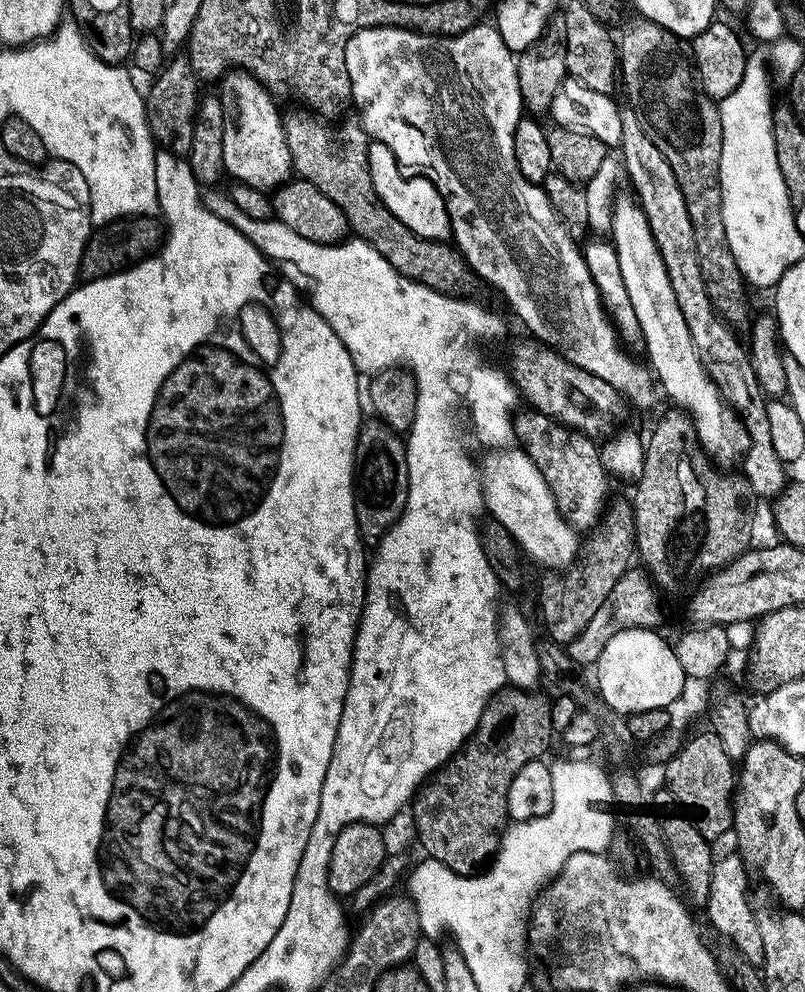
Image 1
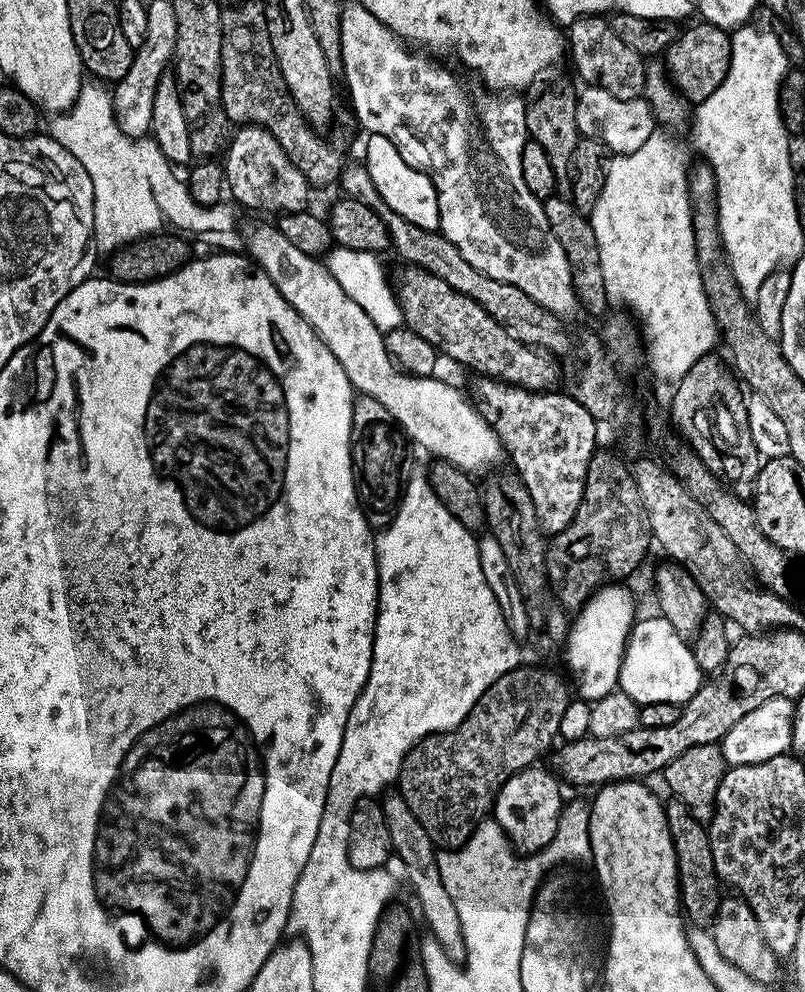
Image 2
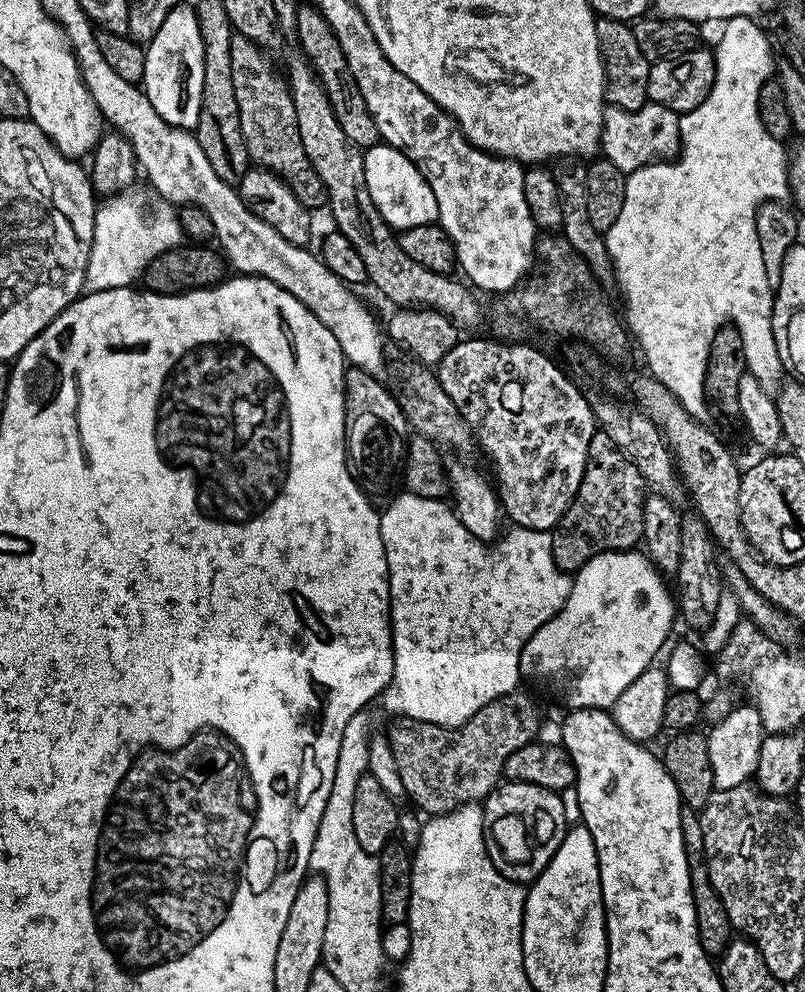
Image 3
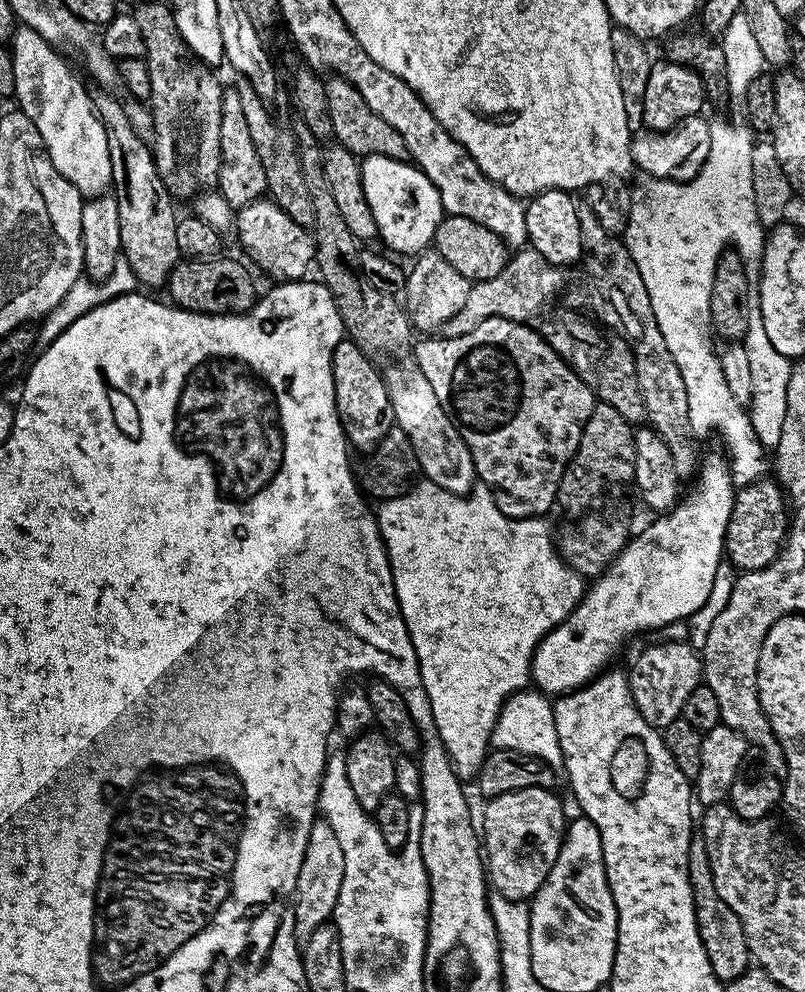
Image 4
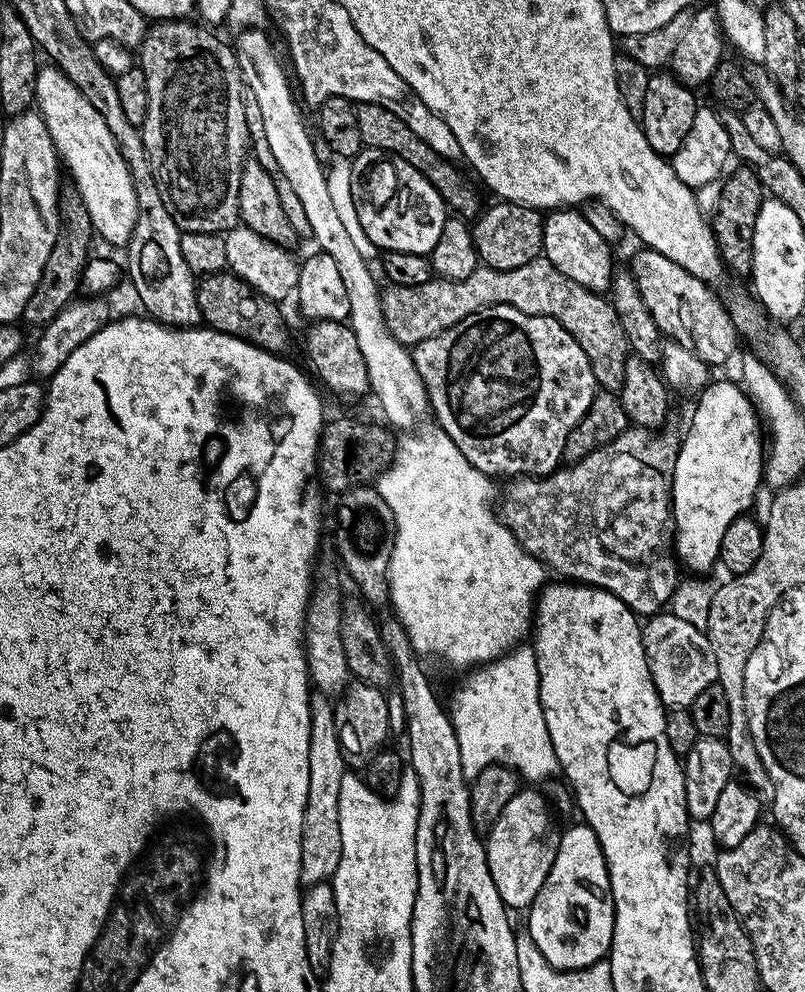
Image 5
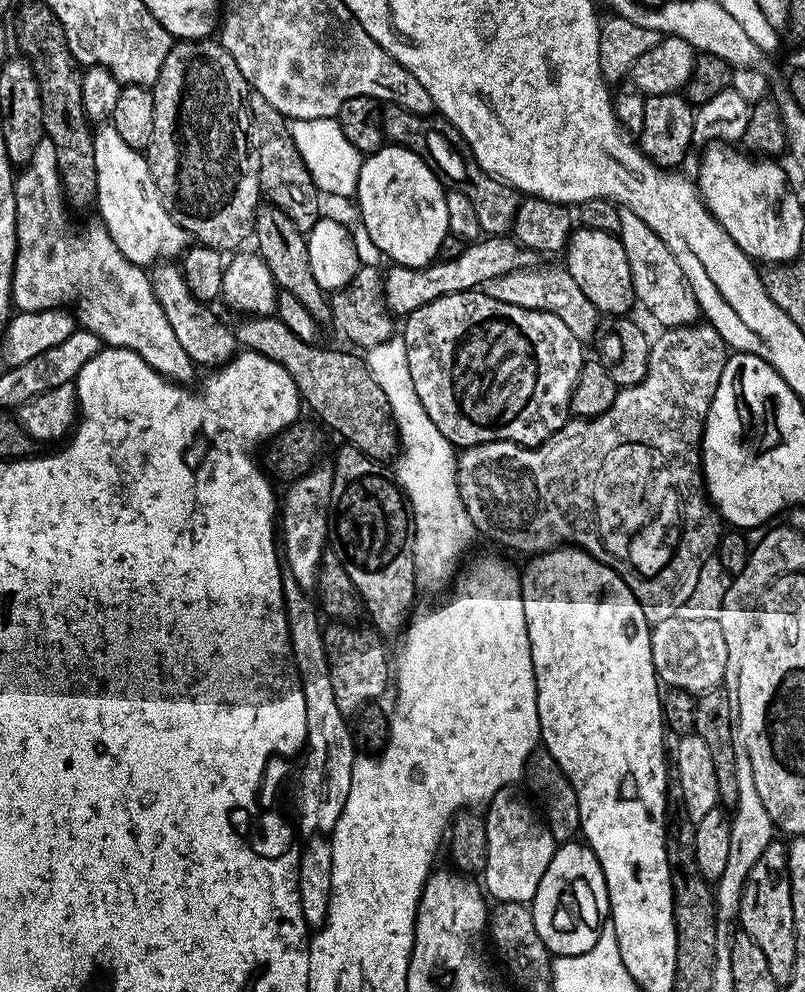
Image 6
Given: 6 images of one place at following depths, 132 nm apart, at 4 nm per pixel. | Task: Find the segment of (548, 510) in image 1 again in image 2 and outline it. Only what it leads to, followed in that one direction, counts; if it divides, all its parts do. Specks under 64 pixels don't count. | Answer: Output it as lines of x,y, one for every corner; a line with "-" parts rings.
271,223
260,224
252,233
247,233
246,252
267,274
268,280
275,286
279,296
284,299
284,303
288,304
292,311
302,314
302,318
306,318
308,325
320,335
322,342
326,342
330,354
334,354
342,370
346,370
346,378
352,383
353,389
361,396
369,396
375,398
377,402
382,402
382,406
386,406
386,410
394,414
394,418
400,424
400,429
408,435
409,441
417,449
418,447
425,448
432,458
449,460
451,464
469,474
488,472
491,468
499,466
500,459
502,461
505,459
506,453
500,445
498,434
494,434
492,427
482,418
480,411
474,407
465,393
463,396
454,385
447,384
444,380
436,380
435,375
411,376
409,372
402,371
392,361
384,345
384,333
378,326
374,326
374,322
370,322
370,314
366,314
366,310
362,310
362,306
358,306
358,302
354,302
354,298
350,298
350,294
346,294
346,290
338,286
338,282
328,273
323,263
317,262
313,257
298,250

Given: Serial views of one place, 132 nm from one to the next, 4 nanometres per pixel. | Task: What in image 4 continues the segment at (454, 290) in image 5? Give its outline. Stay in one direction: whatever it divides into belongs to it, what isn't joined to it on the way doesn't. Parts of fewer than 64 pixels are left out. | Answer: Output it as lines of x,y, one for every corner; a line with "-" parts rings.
531,246
521,247
509,259
502,274
489,280
478,280
473,283
470,295
466,297
466,306
462,306
462,310
458,310
458,314
454,314
450,322
444,324
443,335
470,334
470,330
474,330
478,322
495,316
505,316
508,320
525,324
527,328
535,330
559,356
567,357
572,369
587,382
588,389
599,403
614,406
618,414
622,414
622,418
626,418
629,424
639,425
645,419
644,403
642,390
638,390
638,374
634,370
634,358
630,346
620,333
609,330
602,323
597,305
594,303
593,293
585,277
576,271
577,269
572,266
563,268
546,262
546,258
542,258
542,254
535,252

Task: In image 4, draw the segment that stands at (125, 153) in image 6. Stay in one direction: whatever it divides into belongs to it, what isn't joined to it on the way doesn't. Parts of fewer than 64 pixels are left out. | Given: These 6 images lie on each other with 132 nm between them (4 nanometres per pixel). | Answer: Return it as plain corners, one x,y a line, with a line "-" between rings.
17,27
12,33
10,51
14,62
15,103
20,103
17,104
19,111
24,112
34,126
38,126
38,134
42,134
44,148
50,162
54,162
54,170
58,170
58,174
62,174
62,178
73,184
85,198
107,193
112,183
110,150
106,146
106,130
96,116
96,109
92,107
89,89
84,89
83,82
68,69
67,62
60,57
63,55
34,30

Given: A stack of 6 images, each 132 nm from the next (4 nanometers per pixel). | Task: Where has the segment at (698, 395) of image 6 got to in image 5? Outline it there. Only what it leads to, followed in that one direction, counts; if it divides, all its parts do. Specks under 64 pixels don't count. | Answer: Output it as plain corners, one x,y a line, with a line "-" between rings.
629,426
618,438
611,440
608,444
599,447
598,450
592,451
590,454
583,456
578,461
563,465
557,468
548,476
539,478
516,478
513,479
507,486
502,502
498,504
498,515
504,525
515,536
515,540
519,542
527,553
531,556
537,556
549,569
560,574
561,579
590,584
594,588
605,588
607,592
613,592
618,598
622,598
622,602
626,602
626,606
636,613
637,617
647,618
655,616
661,611
672,599
676,587
680,581
679,563
673,555
658,558
660,544
664,540
664,534
671,527
671,503
672,503
672,488
674,466
677,465
677,456
680,453
681,435
664,428
657,431
655,434
649,434
649,431
644,428

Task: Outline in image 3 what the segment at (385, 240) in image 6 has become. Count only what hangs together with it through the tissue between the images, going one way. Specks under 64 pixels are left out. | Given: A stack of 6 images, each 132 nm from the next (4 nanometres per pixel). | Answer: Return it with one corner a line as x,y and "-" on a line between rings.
386,143
375,144
364,152
366,166
366,186
380,217
393,230
403,230
433,223
438,217
438,202
434,202
434,190
417,168
414,161
406,158
396,148

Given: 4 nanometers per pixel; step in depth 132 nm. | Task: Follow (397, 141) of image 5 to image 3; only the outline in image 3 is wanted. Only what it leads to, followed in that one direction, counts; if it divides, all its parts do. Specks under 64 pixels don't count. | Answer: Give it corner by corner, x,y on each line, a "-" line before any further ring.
301,3
296,9
295,39
300,39
299,51
310,62
324,88
326,98
330,98
330,110
334,110
334,118
338,118
338,126
346,133
346,138
361,150
367,150
381,143
380,131
376,120
366,106
366,98
362,98
362,90
358,90
358,82
346,62
346,54
342,54
342,46
326,18
317,10
315,3

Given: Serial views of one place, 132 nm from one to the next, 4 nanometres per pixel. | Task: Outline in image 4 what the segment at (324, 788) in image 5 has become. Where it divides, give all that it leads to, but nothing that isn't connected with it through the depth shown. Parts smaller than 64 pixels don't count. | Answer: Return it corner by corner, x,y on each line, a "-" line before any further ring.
323,818
312,821
310,838
306,838
306,854
302,858
302,870
298,870
298,882
292,895
292,913
294,914
294,934
297,941
303,942
318,930
318,926
329,923
333,919
338,902
338,894
342,890
342,874
346,874
346,858
342,858
342,846
338,838
330,830
330,826

